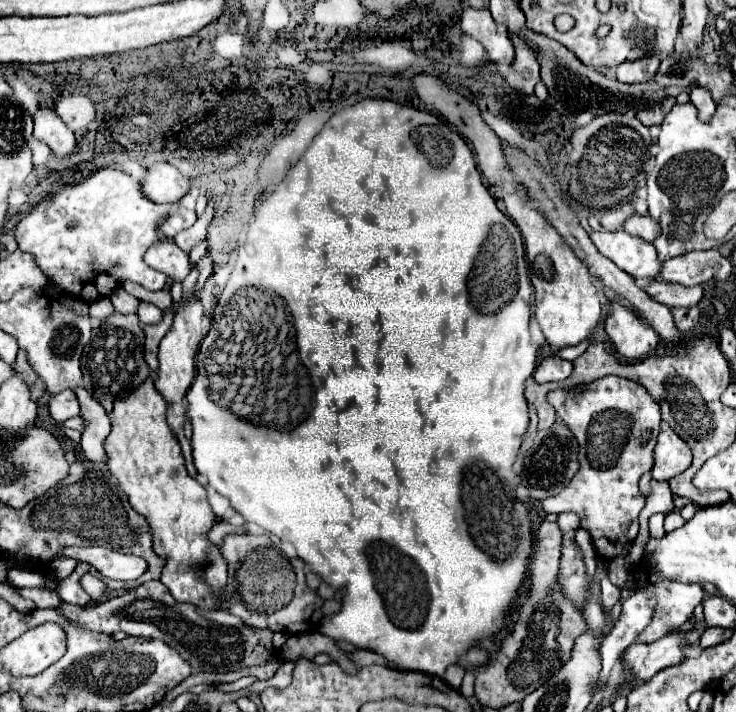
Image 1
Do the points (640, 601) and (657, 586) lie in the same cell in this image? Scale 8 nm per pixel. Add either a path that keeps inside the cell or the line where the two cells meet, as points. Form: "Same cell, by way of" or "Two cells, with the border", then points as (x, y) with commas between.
Two cells, with the border (635, 643), (638, 634), (651, 622), (654, 608), (656, 607), (656, 599), (651, 594), (648, 594), (646, 591), (637, 591)

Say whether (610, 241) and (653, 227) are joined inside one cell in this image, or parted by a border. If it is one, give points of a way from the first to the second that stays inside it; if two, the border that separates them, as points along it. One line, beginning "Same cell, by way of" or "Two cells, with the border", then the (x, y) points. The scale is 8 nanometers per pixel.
Two cells, with the border (623, 229), (626, 232), (633, 234), (634, 236), (639, 236), (640, 238), (642, 238), (642, 240), (645, 240), (646, 242), (652, 243)

